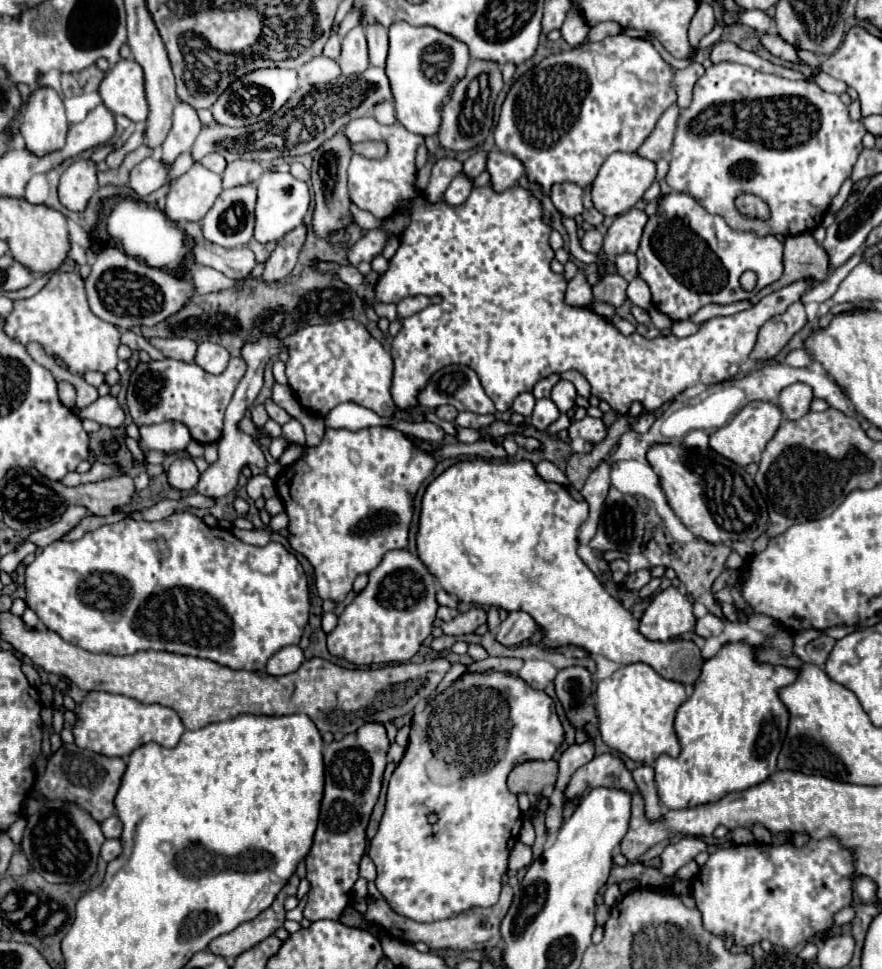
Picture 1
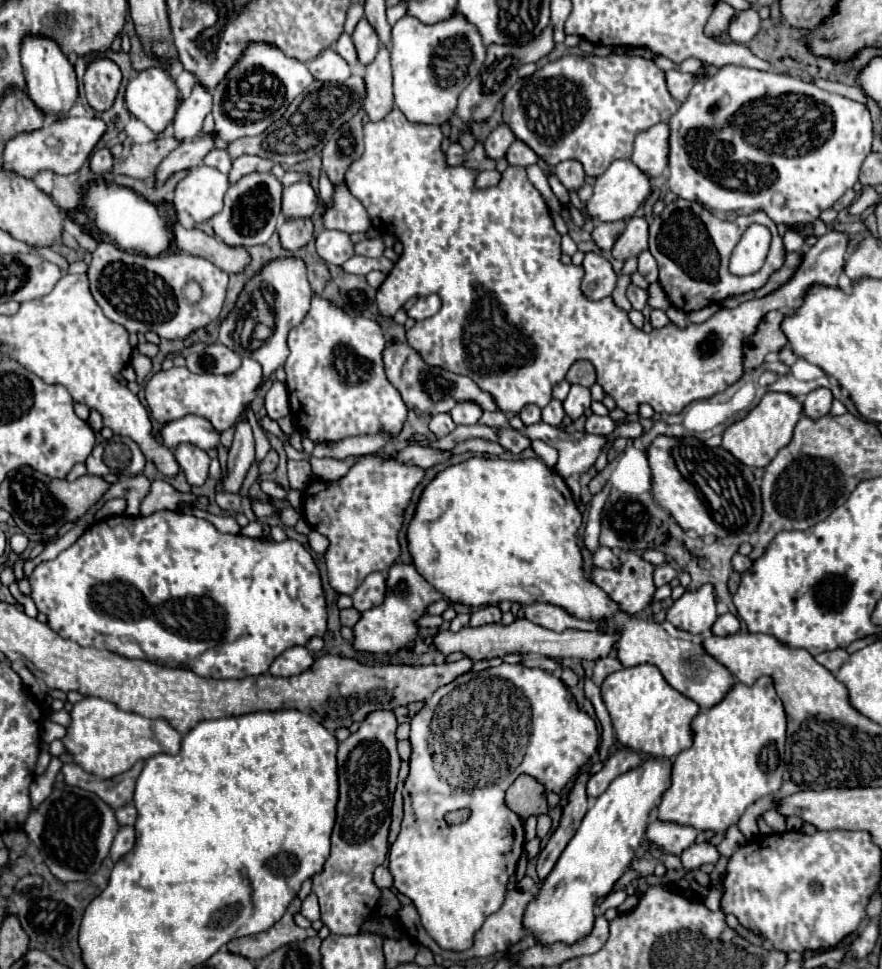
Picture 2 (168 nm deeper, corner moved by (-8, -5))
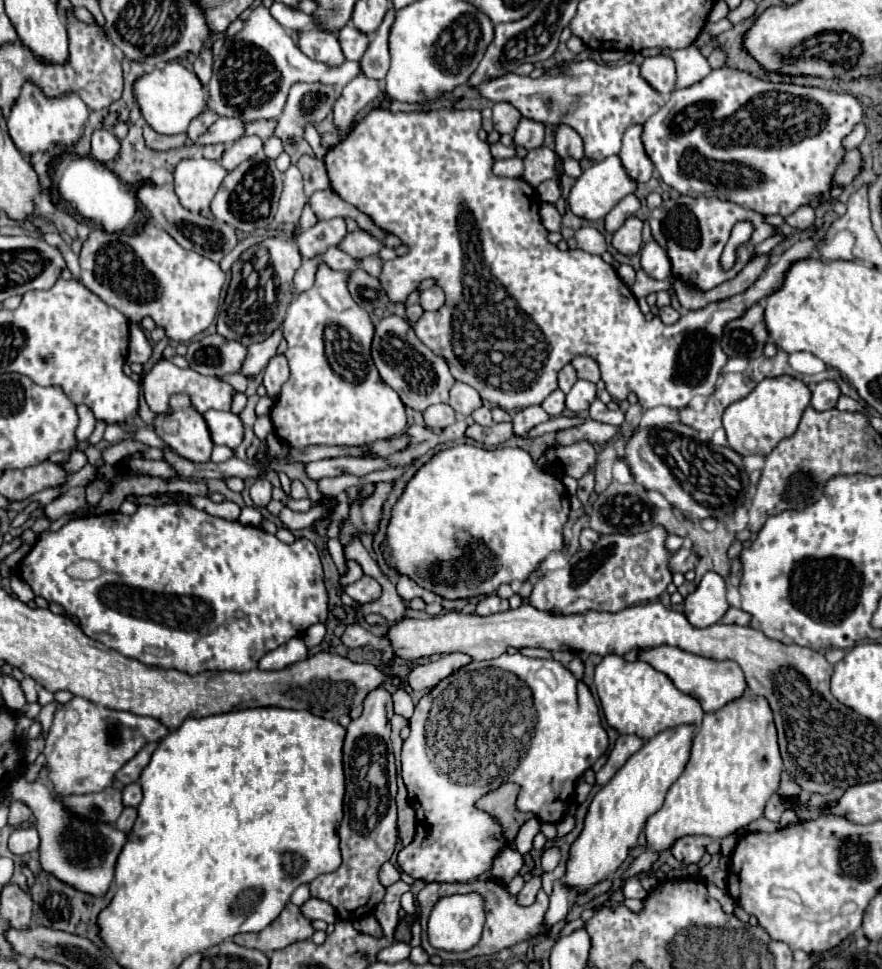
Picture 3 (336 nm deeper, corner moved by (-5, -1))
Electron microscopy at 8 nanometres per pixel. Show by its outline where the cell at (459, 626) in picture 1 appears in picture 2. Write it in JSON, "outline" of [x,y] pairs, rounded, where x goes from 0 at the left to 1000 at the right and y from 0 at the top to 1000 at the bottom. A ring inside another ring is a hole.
{"outline":[[[563,624],[557,626],[545,626],[541,631],[534,633],[534,647],[545,647],[545,645],[554,645],[554,643],[566,643],[568,641],[568,631]]]}

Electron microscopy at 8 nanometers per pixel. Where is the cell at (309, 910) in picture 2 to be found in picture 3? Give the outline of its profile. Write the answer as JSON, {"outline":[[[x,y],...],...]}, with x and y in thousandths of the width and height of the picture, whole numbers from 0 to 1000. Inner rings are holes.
{"outline":[[[351,926],[340,938],[342,938],[345,946],[349,946],[349,948],[367,948],[370,953],[379,953],[383,948],[379,942],[379,936],[358,926]]]}

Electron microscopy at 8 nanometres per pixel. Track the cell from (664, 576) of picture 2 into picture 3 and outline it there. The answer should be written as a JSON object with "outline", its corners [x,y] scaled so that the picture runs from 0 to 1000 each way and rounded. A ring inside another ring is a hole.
{"outline":[[[776,562],[771,569],[766,569],[764,571],[764,575],[760,577],[760,587],[762,587],[762,591],[778,591],[778,589],[782,589],[782,587],[787,587],[789,585],[789,581],[791,581],[791,571],[785,567],[785,564],[780,564],[780,562]]]}

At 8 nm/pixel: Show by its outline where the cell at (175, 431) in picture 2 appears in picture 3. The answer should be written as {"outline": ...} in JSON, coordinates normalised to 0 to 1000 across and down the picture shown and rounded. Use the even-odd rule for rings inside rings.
{"outline":[[[234,424],[231,432],[236,437],[240,455],[245,459],[259,459],[261,463],[268,463],[277,453],[277,439],[270,428],[263,424]]]}

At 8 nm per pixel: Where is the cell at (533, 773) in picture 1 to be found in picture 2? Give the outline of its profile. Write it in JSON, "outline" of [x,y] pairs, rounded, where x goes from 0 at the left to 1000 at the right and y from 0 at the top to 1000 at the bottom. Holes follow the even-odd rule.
{"outline":[[[588,800],[575,814],[573,829],[591,845],[598,845],[600,841],[613,841],[613,839],[620,839],[622,835],[618,816],[620,816],[618,810],[611,808],[607,802]]]}

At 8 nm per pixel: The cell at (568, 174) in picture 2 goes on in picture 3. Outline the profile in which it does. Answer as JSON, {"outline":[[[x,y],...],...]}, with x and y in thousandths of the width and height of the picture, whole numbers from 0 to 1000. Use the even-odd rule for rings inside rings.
{"outline":[[[633,129],[630,135],[630,158],[642,164],[642,162],[651,162],[651,164],[660,164],[662,162],[662,150],[660,150],[660,141],[646,131],[646,129]]]}

